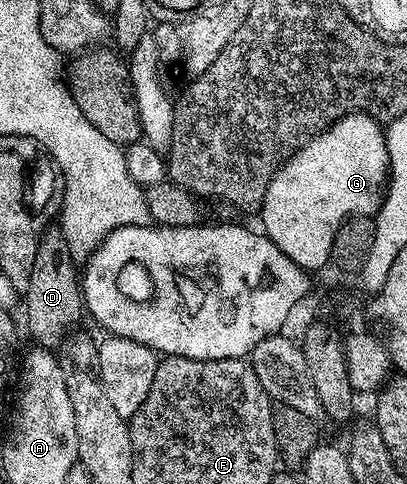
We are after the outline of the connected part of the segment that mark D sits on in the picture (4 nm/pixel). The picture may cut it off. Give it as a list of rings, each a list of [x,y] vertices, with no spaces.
[[[49,226],[44,229],[38,242],[38,254],[34,254],[34,270],[30,270],[28,289],[22,294],[22,304],[28,307],[28,332],[33,336],[35,343],[41,348],[49,350],[59,349],[64,343],[65,336],[73,331],[76,319],[82,316],[82,284],[78,279],[78,264],[72,258],[70,246],[66,246],[64,231],[58,226]]]

